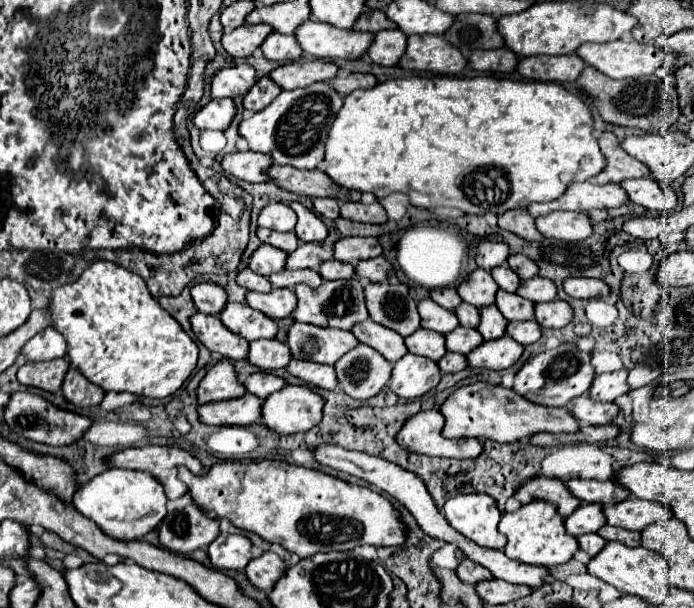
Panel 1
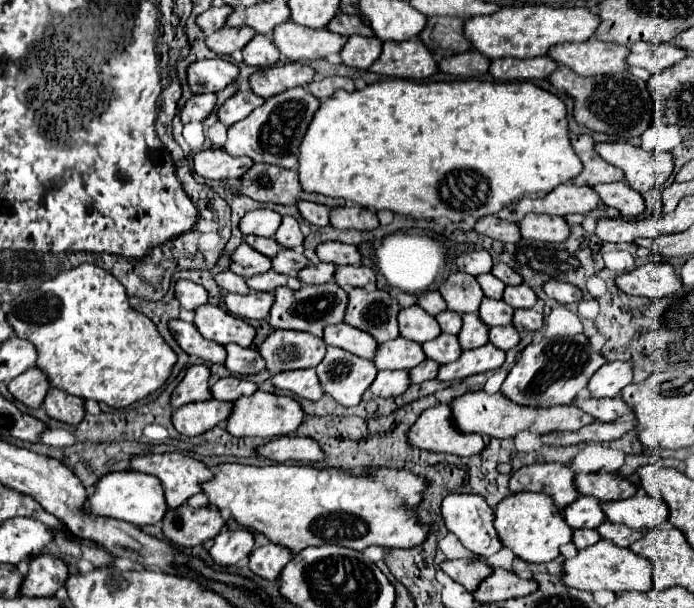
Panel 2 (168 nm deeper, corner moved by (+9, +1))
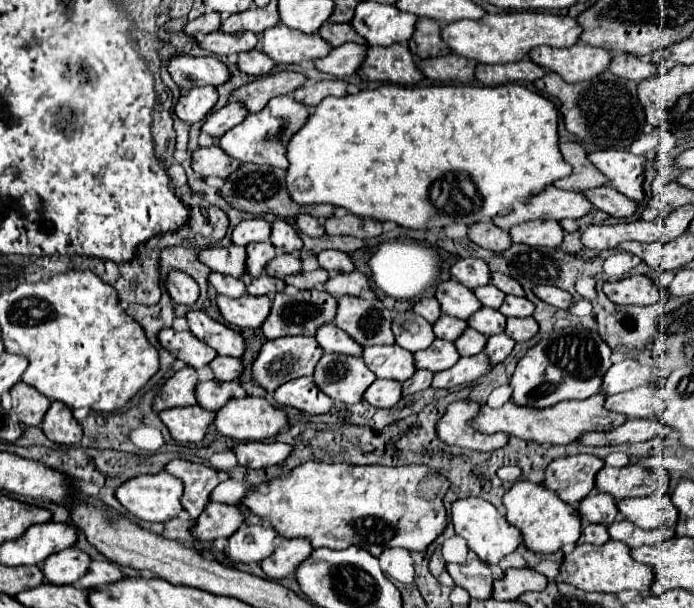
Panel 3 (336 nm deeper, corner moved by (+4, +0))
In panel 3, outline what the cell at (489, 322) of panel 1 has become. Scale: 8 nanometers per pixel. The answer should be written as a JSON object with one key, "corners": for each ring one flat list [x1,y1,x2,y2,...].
{"corners":[[467,327,463,331,463,335,455,341,455,349,457,349,457,353,461,353,461,357,473,357,485,349,485,343,487,343,485,335]]}

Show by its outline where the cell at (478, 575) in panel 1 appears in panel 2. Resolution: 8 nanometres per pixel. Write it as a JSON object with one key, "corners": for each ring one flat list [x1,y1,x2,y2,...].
{"corners":[[460,558,460,560,446,560,440,568,458,584,462,584,468,592,474,592,476,586,490,576,492,568,478,558]]}

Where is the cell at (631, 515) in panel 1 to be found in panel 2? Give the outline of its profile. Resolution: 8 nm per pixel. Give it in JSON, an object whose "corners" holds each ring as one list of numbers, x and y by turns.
{"corners":[[632,496,626,500,602,502,602,512,606,514,606,520,640,532,656,528,668,520,666,502,652,496]]}

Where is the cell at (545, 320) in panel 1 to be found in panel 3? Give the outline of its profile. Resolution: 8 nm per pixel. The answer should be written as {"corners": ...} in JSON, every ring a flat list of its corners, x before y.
{"corners":[[527,317,527,319,507,319,507,327,505,327,505,333,517,341,517,343,523,343,523,341,529,341,535,333,539,331,539,325,533,317]]}

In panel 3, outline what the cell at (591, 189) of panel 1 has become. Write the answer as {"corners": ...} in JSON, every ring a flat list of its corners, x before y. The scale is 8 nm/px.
{"corners":[[553,185,543,189,539,195,531,197,527,203,519,203,509,215,495,217,493,223,501,229,511,229,519,223,531,221,531,219,579,219,587,215,593,209,593,205,577,191,561,191]]}

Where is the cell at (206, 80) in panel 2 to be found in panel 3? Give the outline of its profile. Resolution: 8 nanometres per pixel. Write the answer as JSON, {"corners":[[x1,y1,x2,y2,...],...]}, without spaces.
{"corners":[[175,55,167,63,167,71,171,79,179,85,181,91,203,85,221,85,227,81,227,67,215,57,191,57,191,55]]}

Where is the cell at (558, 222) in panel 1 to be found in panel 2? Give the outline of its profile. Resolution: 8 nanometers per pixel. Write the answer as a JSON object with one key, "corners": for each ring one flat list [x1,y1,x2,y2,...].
{"corners":[[530,214,520,222,520,234,528,240,540,242,564,242,570,236,570,226,560,216]]}

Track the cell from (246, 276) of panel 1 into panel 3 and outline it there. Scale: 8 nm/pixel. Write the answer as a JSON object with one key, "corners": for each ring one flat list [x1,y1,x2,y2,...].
{"corners":[[211,273,209,275,209,283,215,287,215,291,219,295,227,295,227,297,241,297,241,295,245,295,245,283,241,279,237,279,237,277]]}

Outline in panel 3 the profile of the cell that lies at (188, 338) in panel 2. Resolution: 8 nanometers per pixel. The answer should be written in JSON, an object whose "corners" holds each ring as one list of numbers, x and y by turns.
{"corners":[[163,329,157,333,157,339,159,339,161,347,165,347,173,357,181,359,185,365,189,365,193,369,201,369,201,367,209,365,217,355,209,345,205,345,203,341,193,337,189,331,177,333,173,329]]}

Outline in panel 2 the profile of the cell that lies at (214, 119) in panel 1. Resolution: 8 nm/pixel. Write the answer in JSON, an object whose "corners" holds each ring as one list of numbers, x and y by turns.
{"corners":[[194,94,186,106,180,112,182,124,188,124,192,120,206,120,216,106,216,94]]}

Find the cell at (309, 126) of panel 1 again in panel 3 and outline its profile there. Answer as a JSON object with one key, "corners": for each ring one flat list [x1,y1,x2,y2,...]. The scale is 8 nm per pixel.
{"corners":[[281,95,269,101,265,109,255,115,247,115,239,127,233,127,219,139,219,147,241,163,257,163,257,165,271,165,287,169,289,161,285,157,285,147,289,139,301,129,301,125,309,117,309,107,295,101,291,95]]}

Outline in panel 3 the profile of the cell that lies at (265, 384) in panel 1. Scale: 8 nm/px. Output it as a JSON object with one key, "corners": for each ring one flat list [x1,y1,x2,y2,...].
{"corners":[[205,381,199,383,195,389,195,397,197,397,197,405,207,409,207,411,217,411,221,409,229,399,233,397,245,397,245,391,241,387,239,381,231,381,231,383,219,383,219,381]]}

